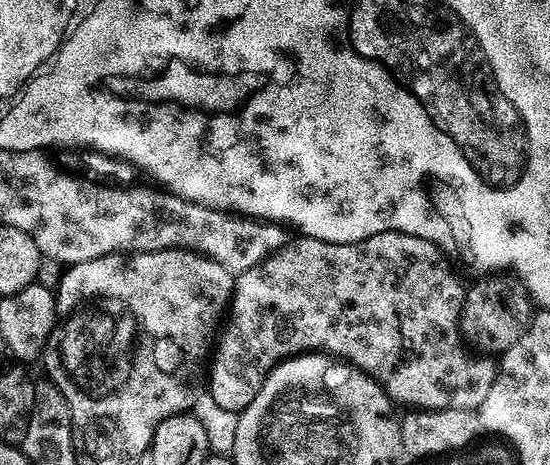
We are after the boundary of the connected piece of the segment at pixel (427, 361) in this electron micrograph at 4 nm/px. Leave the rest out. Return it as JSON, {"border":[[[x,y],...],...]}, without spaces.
{"border":[[[381,233],[372,235],[363,241],[356,243],[328,243],[320,239],[303,237],[301,235],[287,240],[285,245],[265,257],[256,267],[248,267],[248,271],[237,274],[234,278],[234,293],[230,297],[228,312],[224,317],[224,324],[216,337],[216,344],[212,349],[212,360],[208,365],[208,396],[216,399],[224,411],[241,413],[256,399],[264,379],[274,366],[281,361],[287,361],[289,357],[300,357],[304,353],[315,351],[329,355],[337,360],[344,361],[348,365],[355,365],[362,373],[368,374],[375,383],[390,396],[395,406],[405,407],[407,410],[415,409],[469,409],[476,411],[488,395],[488,387],[494,382],[496,372],[495,362],[490,359],[479,359],[471,355],[458,336],[458,316],[462,305],[466,302],[466,289],[458,282],[453,271],[449,269],[447,258],[441,249],[437,249],[431,241],[420,239],[416,235],[407,233]]]}

